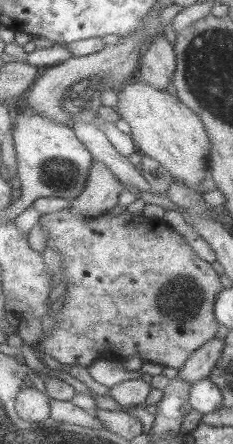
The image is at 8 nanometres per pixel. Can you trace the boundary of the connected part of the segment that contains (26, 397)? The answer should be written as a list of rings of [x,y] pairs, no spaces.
[[[31,382],[17,395],[16,409],[24,421],[41,423],[51,417],[49,396],[38,391]]]

